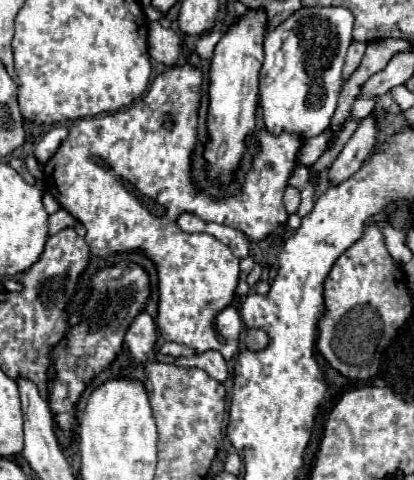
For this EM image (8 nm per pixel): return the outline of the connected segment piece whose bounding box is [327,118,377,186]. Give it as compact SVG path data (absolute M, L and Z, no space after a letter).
M365 118L359 122L359 128L351 136L351 140L345 144L343 152L337 156L337 160L331 164L327 176L331 186L337 186L345 180L349 180L361 164L367 160L373 144L377 138L377 124L373 118Z

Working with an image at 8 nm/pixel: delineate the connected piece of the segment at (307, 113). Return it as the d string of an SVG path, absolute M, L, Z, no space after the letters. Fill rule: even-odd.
M299 8L293 16L271 28L265 38L265 62L259 74L259 99L263 109L265 128L279 134L297 134L301 138L311 138L321 134L333 118L337 108L337 98L343 86L341 68L345 62L345 52L351 44L353 14L347 8Z

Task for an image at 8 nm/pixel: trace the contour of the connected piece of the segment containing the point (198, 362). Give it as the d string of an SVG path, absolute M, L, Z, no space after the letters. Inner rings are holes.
M205 350L205 354L197 354L191 358L177 358L177 364L179 366L197 366L219 382L225 382L227 374L229 374L225 358L221 354L217 354L217 350Z

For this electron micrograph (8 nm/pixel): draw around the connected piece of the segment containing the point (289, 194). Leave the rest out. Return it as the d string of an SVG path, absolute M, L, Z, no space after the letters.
M289 186L289 188L285 190L283 202L285 202L285 208L287 208L287 212L289 212L289 214L297 212L297 208L299 208L299 192L297 192L297 188Z

